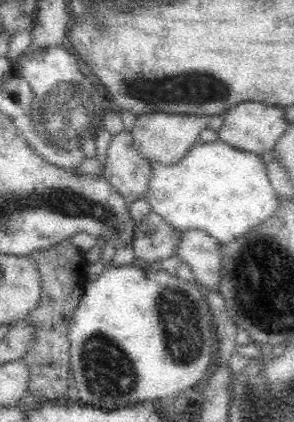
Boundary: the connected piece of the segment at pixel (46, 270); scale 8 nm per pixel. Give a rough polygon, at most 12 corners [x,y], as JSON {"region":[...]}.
{"region":[[70,240],[29,254],[41,276],[27,394],[67,395],[69,330],[87,284]]}

